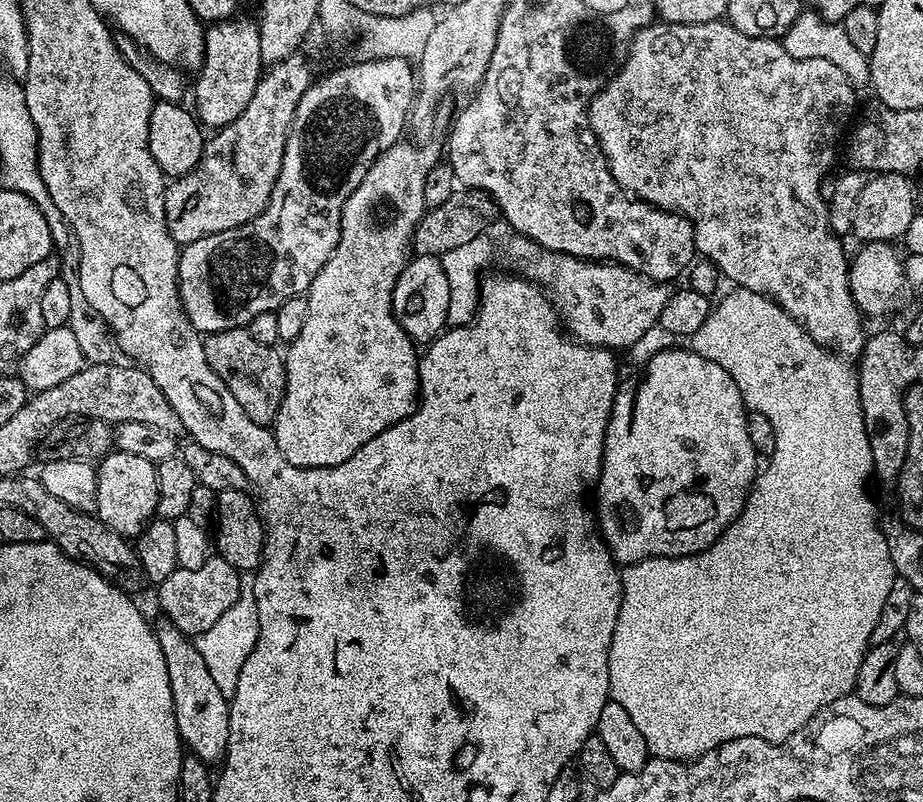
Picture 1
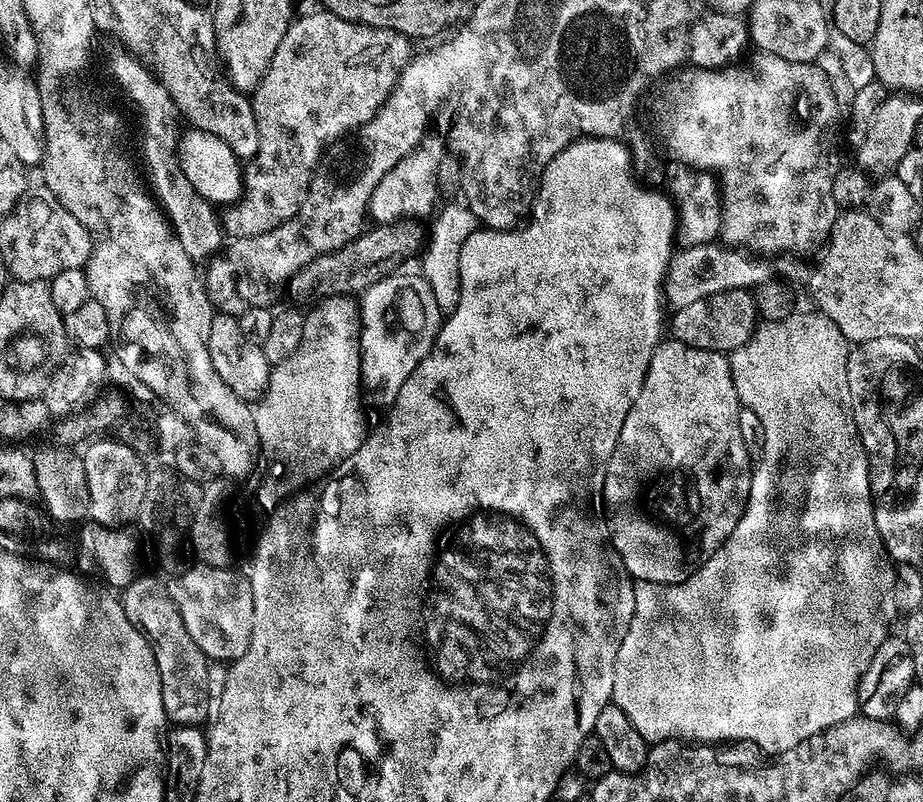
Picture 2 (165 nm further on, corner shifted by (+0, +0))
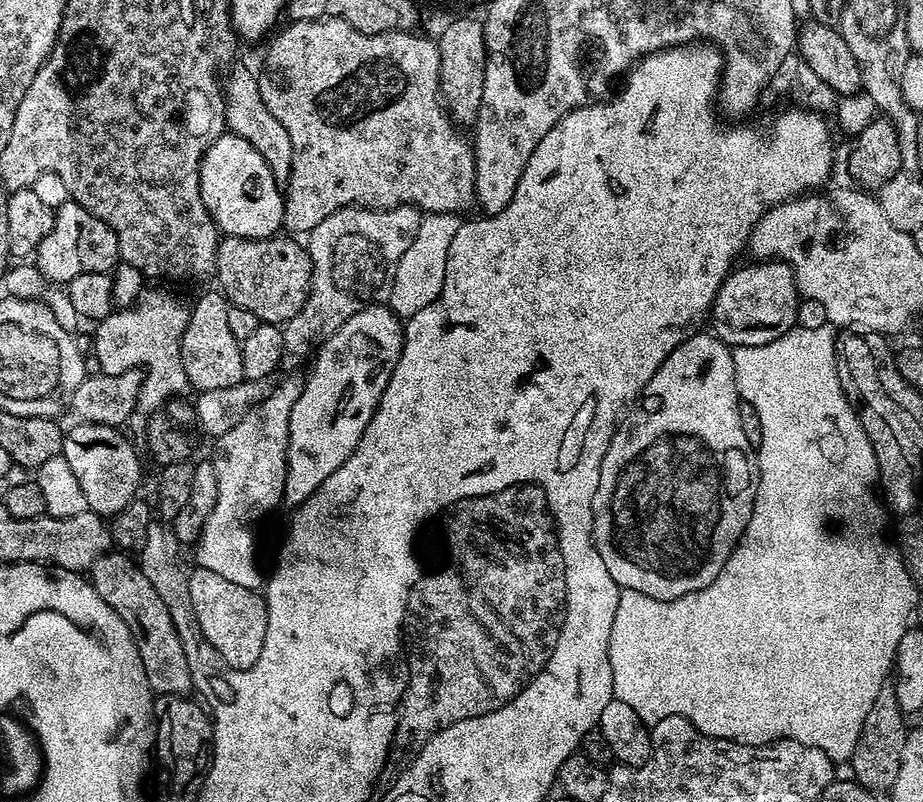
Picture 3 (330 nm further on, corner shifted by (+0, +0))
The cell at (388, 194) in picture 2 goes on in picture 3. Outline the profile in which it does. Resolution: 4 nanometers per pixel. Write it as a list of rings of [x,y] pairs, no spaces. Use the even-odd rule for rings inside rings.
[[[400,204],[396,208],[349,206],[318,222],[306,236],[312,263],[311,292],[302,310],[283,325],[285,349],[296,356],[311,353],[330,339],[346,318],[354,318],[358,310],[387,301],[398,262],[410,242],[414,242],[421,219],[420,209]]]

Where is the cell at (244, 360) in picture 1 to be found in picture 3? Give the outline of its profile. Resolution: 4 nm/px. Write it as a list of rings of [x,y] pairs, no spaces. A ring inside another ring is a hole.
[[[220,290],[202,293],[197,298],[196,305],[191,305],[188,325],[181,336],[181,360],[188,383],[196,392],[222,390],[244,379],[241,340],[234,338],[230,322],[226,319],[229,307],[228,300]]]

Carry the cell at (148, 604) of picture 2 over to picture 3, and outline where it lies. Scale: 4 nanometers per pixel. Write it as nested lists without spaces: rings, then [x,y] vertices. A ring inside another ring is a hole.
[[[109,550],[90,569],[90,582],[94,590],[126,622],[134,642],[138,646],[138,658],[146,670],[146,682],[153,693],[161,696],[188,696],[193,691],[190,678],[190,666],[186,662],[186,653],[182,651],[182,642],[174,622],[170,622],[170,612],[162,606],[162,598],[150,586],[146,574],[142,574],[139,563],[131,555],[119,550]]]

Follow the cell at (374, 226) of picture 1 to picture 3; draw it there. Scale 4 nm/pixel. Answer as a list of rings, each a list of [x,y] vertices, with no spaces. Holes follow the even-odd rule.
[[[299,379],[277,383],[265,400],[250,408],[226,434],[214,440],[216,453],[211,453],[210,459],[218,478],[218,498],[194,545],[195,563],[214,570],[214,574],[237,586],[260,590],[266,584],[265,573],[260,573],[260,564],[256,561],[256,532],[252,524],[270,515],[284,500],[290,410],[294,410],[294,402],[298,402],[301,387]]]

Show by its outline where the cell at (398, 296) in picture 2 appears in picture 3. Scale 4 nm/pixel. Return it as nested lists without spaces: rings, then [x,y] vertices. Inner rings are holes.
[[[387,303],[372,304],[358,310],[354,318],[346,318],[330,339],[324,341],[315,353],[312,373],[303,381],[298,402],[290,410],[288,427],[288,474],[284,483],[284,500],[299,506],[311,498],[324,482],[354,454],[370,418],[380,405],[382,394],[390,382],[390,374],[404,349],[404,324],[395,316]]]

